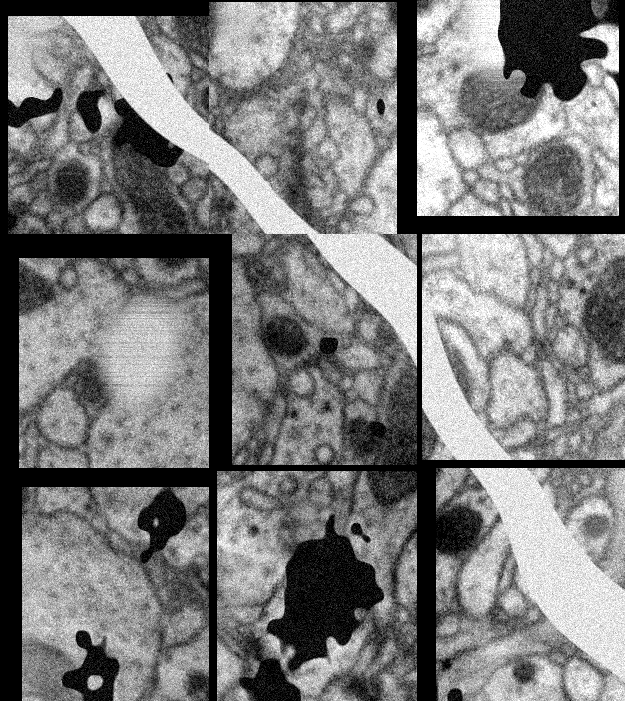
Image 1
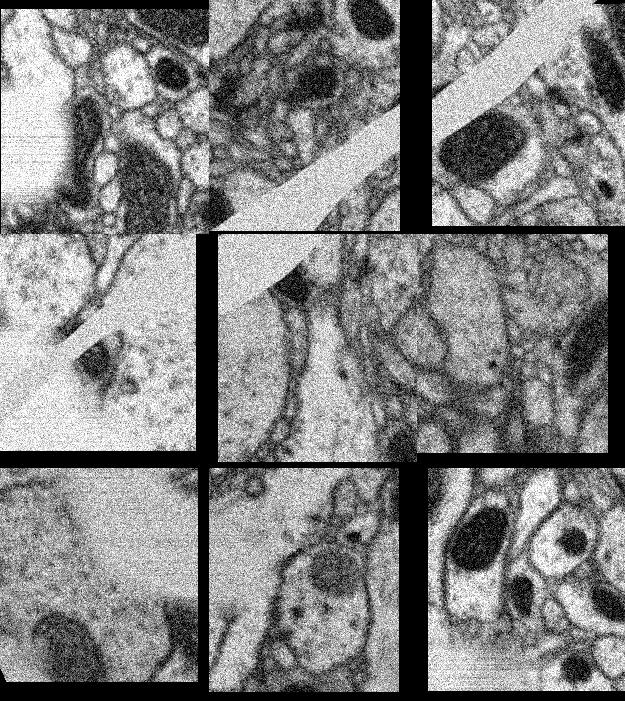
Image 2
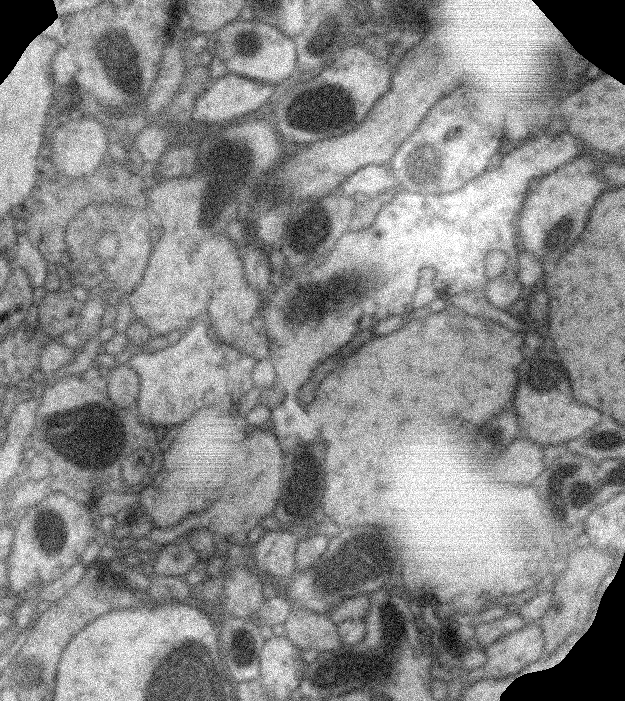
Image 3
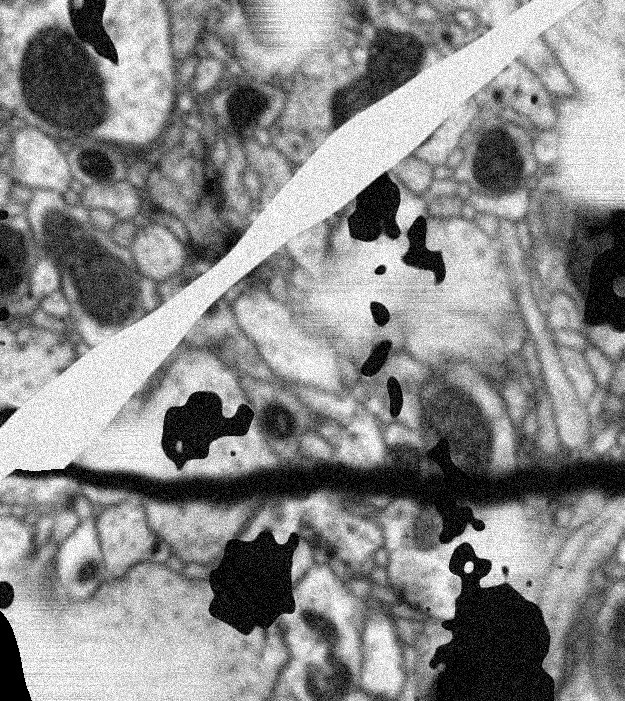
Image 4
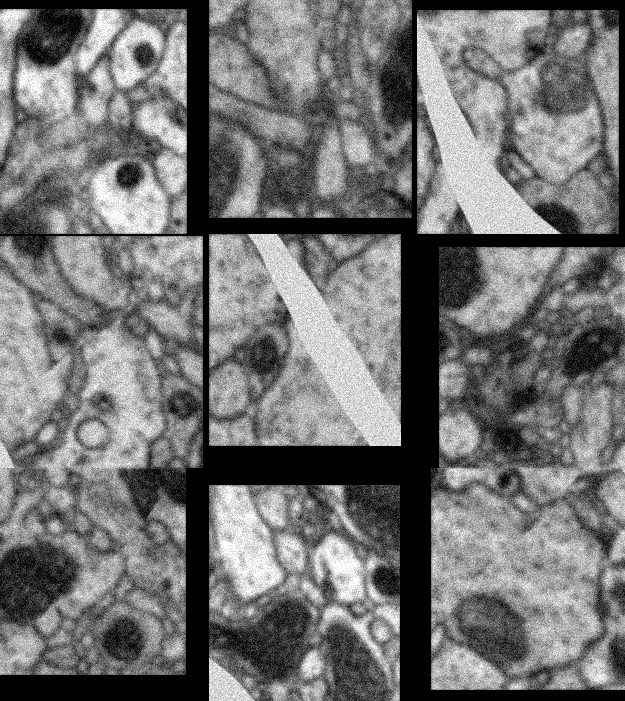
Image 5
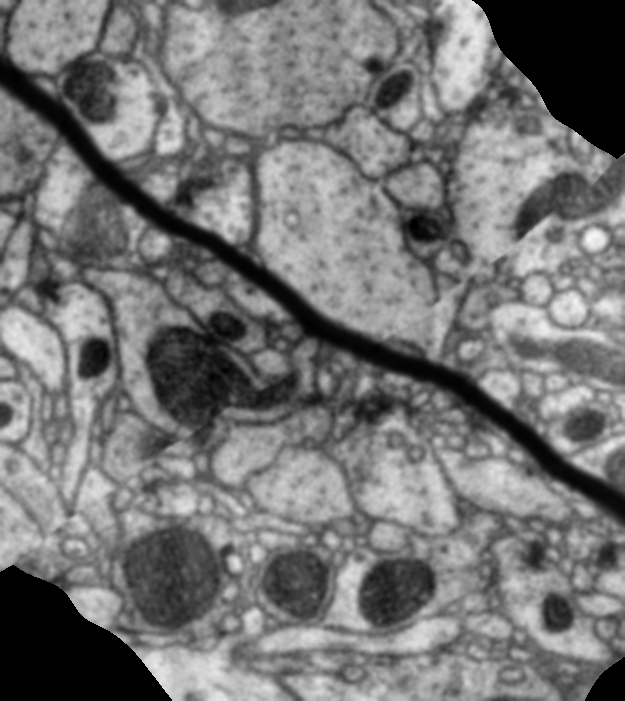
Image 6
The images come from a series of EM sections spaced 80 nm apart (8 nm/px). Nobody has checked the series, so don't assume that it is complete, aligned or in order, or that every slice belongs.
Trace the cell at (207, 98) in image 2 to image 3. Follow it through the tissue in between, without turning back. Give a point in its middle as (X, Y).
(242, 591)

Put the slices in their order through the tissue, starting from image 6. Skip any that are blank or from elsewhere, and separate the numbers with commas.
6, 1, 4, 5, 2, 3

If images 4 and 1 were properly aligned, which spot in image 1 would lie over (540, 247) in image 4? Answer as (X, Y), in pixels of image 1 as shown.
(571, 287)

